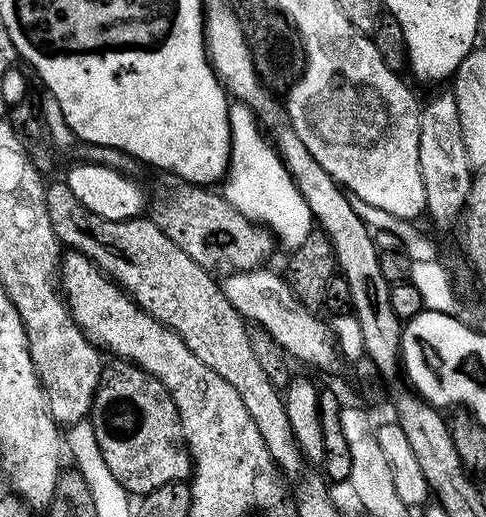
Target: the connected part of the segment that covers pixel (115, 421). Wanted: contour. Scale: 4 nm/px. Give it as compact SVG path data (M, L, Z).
M114 363L118 364L102 369L102 377L98 380L98 389L94 391L94 401L88 417L90 425L96 430L96 442L100 442L100 454L104 454L108 470L112 470L116 482L120 482L120 486L124 486L131 494L145 494L168 482L185 481L192 472L190 448L186 444L180 414L169 390L137 364Z

